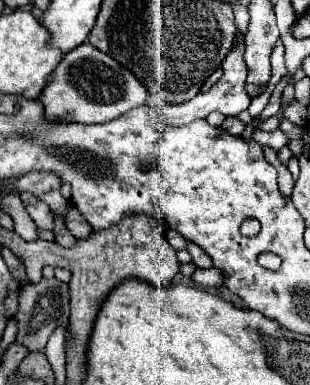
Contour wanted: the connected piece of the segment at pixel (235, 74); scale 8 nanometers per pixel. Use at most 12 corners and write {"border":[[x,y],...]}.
{"border":[[237,34],[223,76],[209,92],[163,106],[163,122],[179,126],[213,110],[247,110],[243,54]]}

